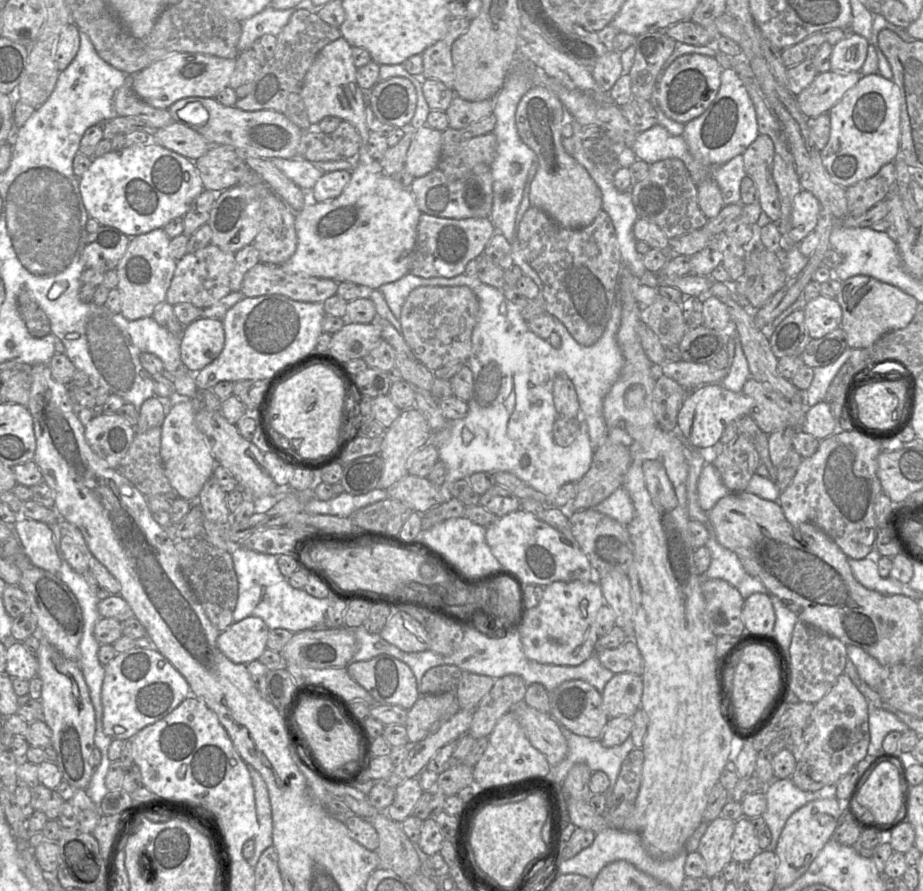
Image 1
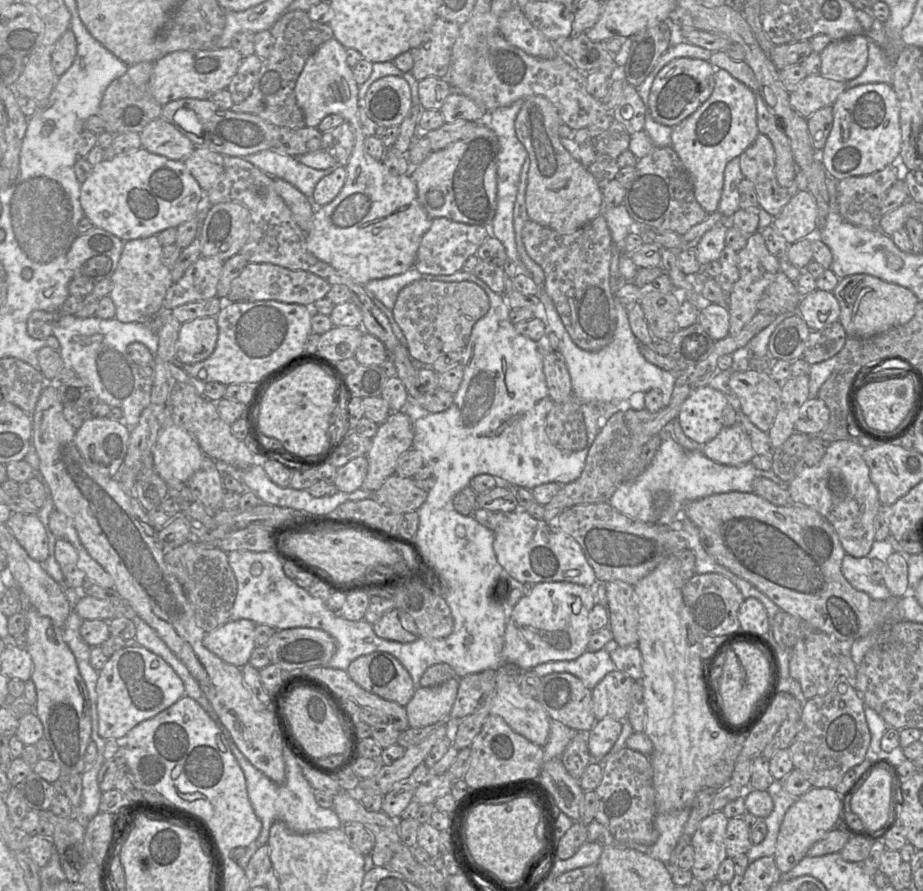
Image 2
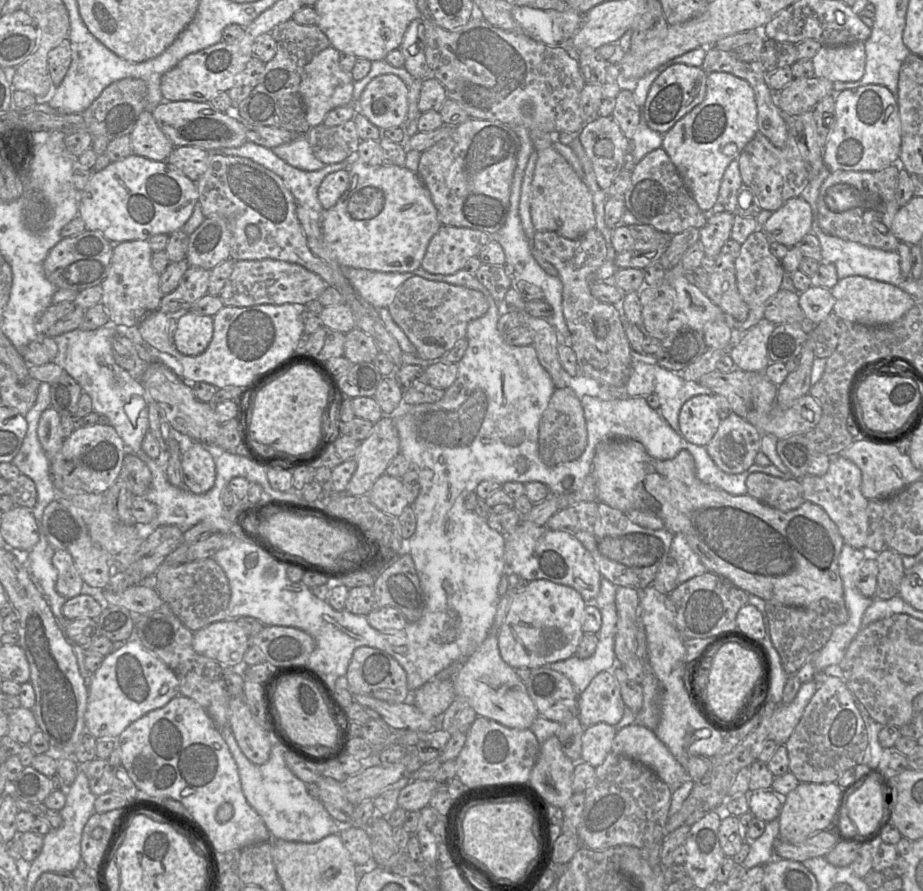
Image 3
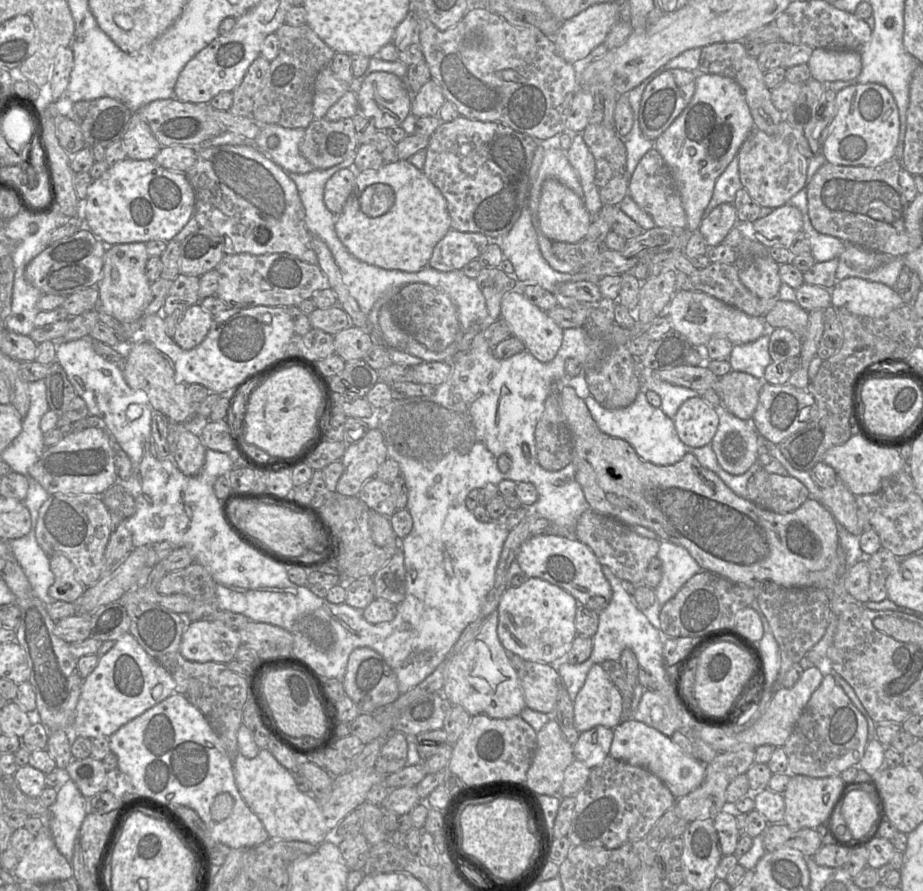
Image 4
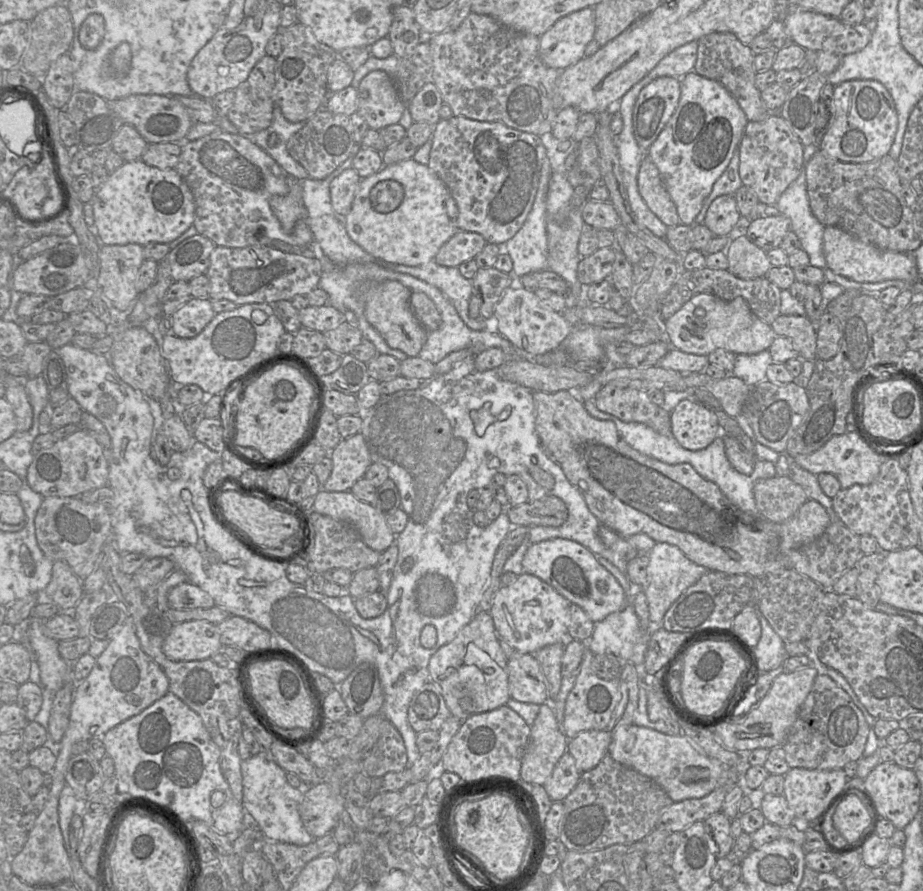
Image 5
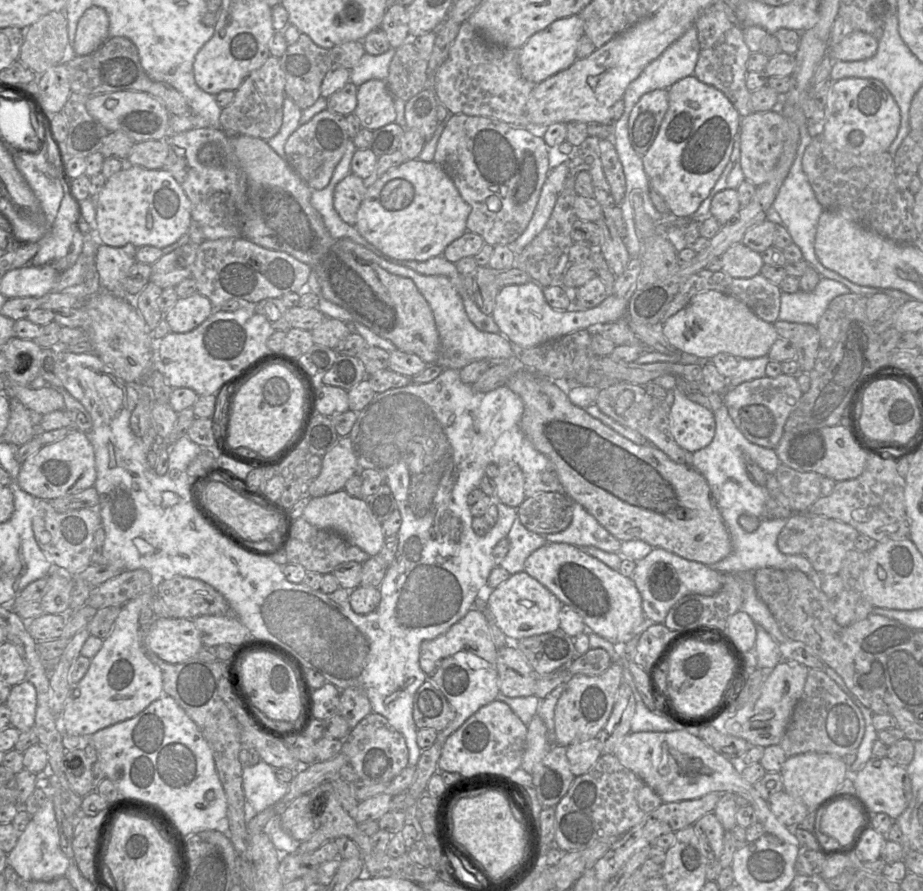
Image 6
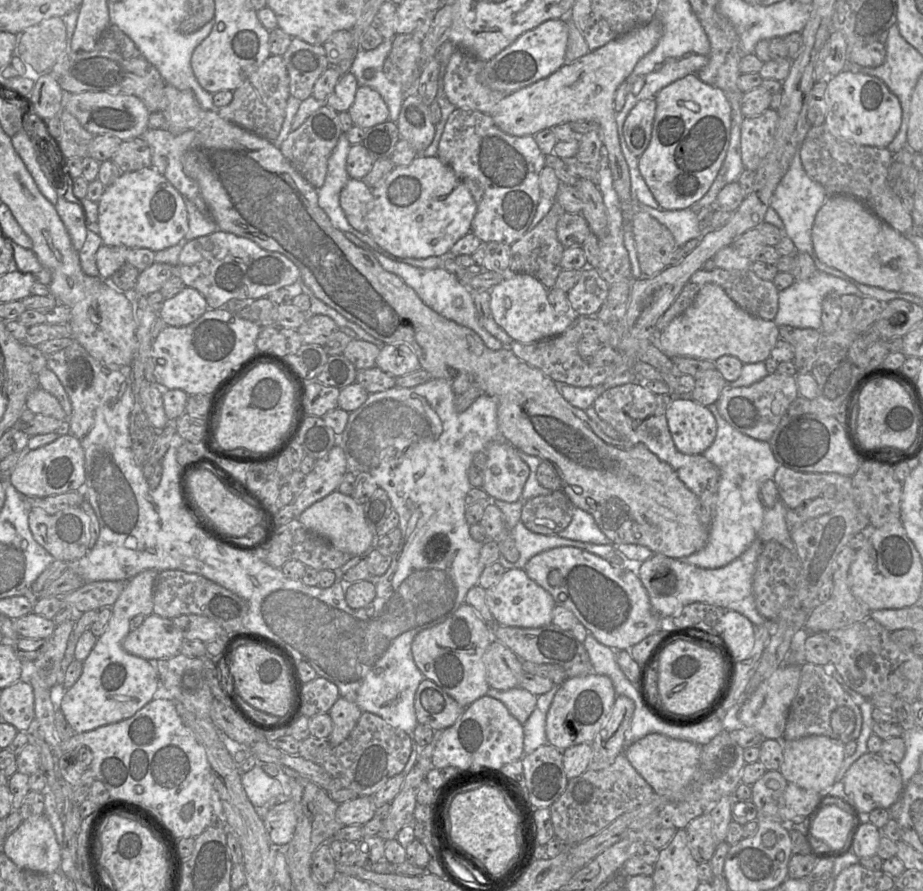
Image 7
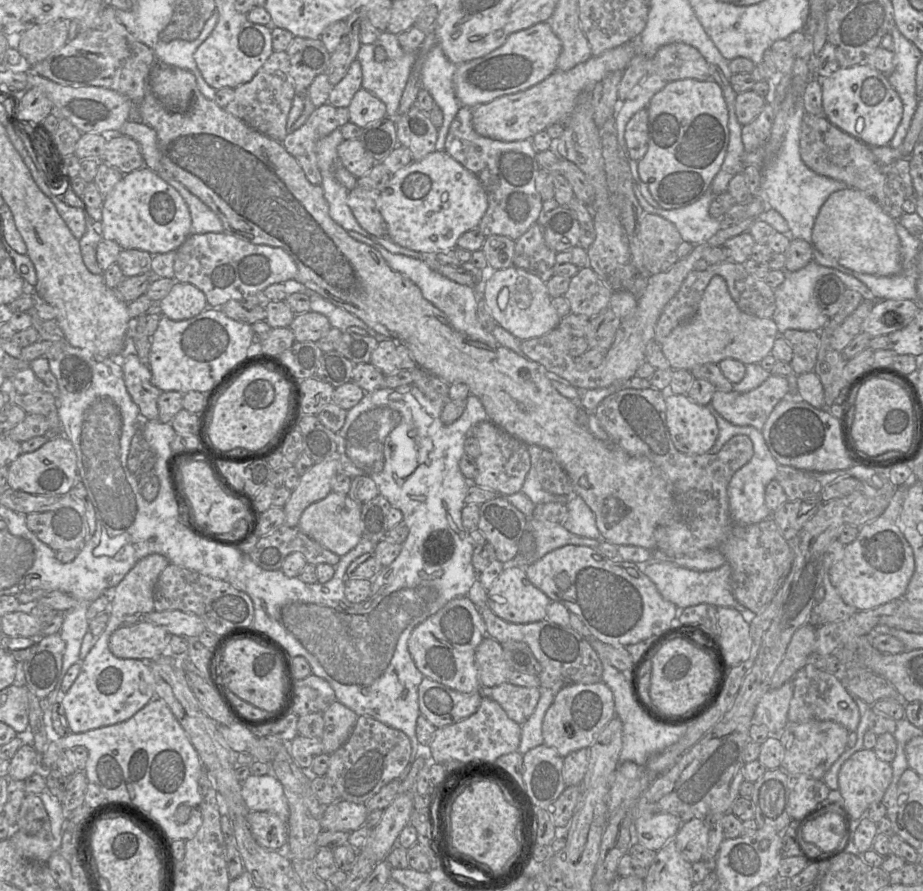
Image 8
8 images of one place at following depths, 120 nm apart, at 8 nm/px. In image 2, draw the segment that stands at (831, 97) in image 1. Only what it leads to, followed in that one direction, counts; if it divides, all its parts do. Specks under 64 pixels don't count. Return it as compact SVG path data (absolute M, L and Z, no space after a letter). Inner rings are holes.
M808 75L790 93L790 103L804 118L815 111L832 106L838 96L847 89L847 81L824 75Z

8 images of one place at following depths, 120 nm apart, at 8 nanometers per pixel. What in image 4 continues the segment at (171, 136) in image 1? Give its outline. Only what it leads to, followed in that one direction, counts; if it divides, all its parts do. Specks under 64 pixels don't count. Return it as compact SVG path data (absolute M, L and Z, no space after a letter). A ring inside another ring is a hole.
M138 112L132 114L121 141L127 158L133 160L153 160L162 148L148 123Z

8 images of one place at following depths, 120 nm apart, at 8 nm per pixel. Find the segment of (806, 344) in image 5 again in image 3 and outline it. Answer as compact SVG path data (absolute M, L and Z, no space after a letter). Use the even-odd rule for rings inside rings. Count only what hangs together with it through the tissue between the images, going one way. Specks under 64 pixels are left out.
M780 289L769 299L764 319L776 325L784 323L805 324L806 318L799 305L799 292Z

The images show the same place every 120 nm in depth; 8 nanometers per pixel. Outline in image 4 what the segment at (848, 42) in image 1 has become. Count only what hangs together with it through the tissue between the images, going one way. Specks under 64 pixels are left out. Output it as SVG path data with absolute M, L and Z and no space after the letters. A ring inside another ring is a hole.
M815 48L807 64L812 78L822 83L852 80L862 70L859 50Z

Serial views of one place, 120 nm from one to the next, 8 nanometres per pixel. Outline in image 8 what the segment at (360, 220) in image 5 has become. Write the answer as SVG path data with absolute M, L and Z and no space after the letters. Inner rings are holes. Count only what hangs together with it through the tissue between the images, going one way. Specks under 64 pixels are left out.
M444 150L434 151L392 174L380 192L387 237L423 254L455 249L464 233L479 226L487 209L487 193L480 180Z

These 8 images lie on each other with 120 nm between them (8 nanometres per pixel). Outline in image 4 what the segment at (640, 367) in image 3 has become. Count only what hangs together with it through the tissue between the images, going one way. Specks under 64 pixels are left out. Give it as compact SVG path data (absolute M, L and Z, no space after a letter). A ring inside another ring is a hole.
M643 377L641 390L652 390L661 398L662 411L673 420L679 407L689 398L700 396L700 392L662 381L656 377Z

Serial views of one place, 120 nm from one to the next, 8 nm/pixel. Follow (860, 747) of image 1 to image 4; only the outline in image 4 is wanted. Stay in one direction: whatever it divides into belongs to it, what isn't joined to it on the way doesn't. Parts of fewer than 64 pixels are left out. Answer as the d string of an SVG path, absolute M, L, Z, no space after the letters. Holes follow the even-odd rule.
M834 676L823 677L794 726L783 748L787 755L791 775L812 778L839 776L850 766L856 766L864 756L868 743L868 725L861 712L854 706L843 689L835 682Z

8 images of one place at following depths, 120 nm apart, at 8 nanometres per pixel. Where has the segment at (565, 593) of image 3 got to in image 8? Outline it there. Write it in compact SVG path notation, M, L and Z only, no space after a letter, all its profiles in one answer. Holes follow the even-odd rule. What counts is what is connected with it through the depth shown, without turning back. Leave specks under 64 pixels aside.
M505 567L487 590L487 606L502 620L528 624L546 619L550 599L526 577L524 568Z

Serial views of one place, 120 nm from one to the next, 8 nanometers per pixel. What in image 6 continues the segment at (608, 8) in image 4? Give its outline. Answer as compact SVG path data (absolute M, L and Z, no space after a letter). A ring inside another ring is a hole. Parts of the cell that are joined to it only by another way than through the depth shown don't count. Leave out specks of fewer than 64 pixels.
M579 15L557 19L545 29L533 34L519 48L519 66L522 77L537 84L569 68L577 60L576 50L582 35L584 35L584 24Z

